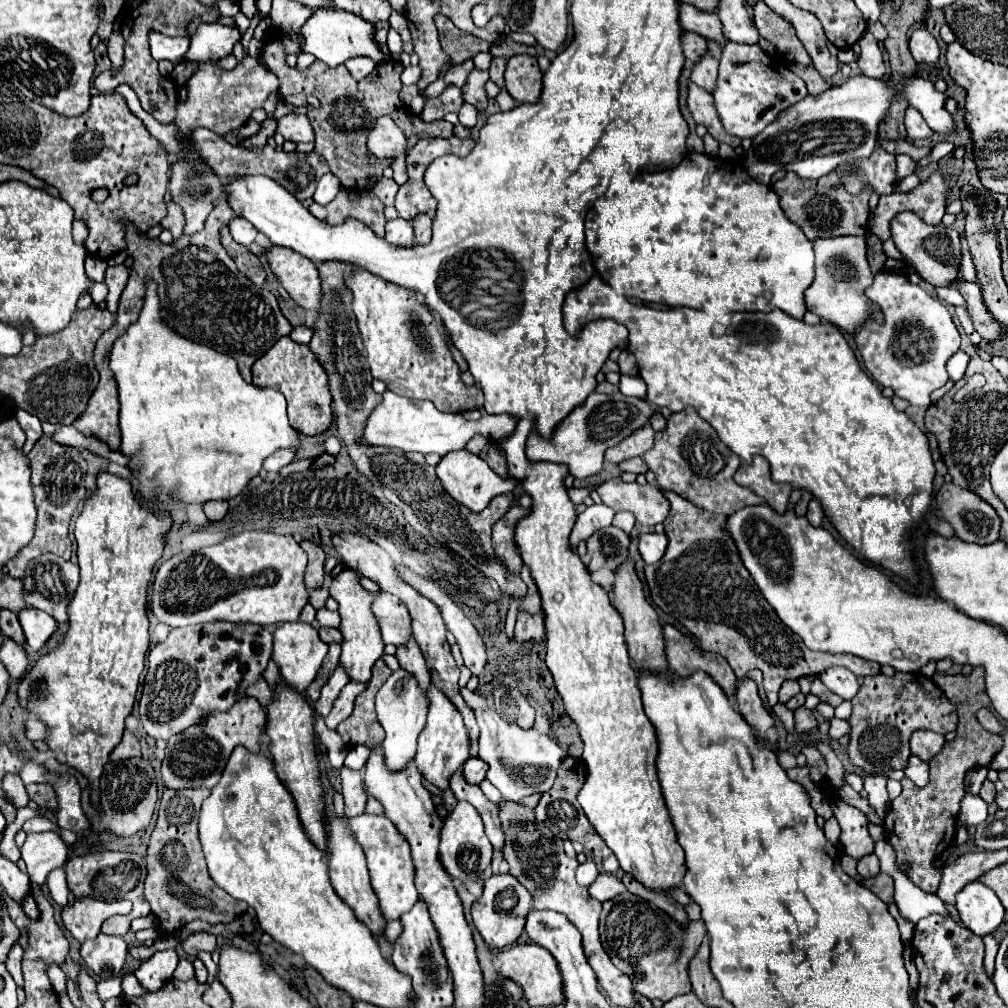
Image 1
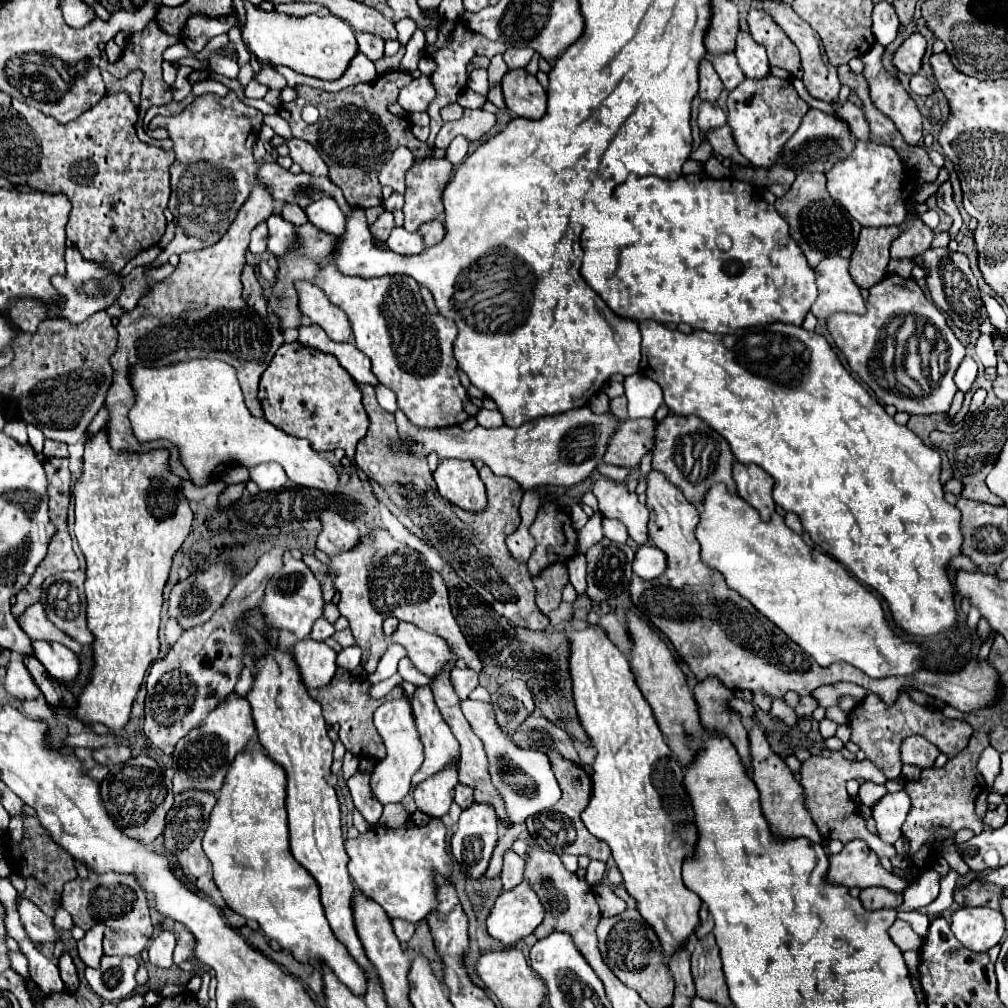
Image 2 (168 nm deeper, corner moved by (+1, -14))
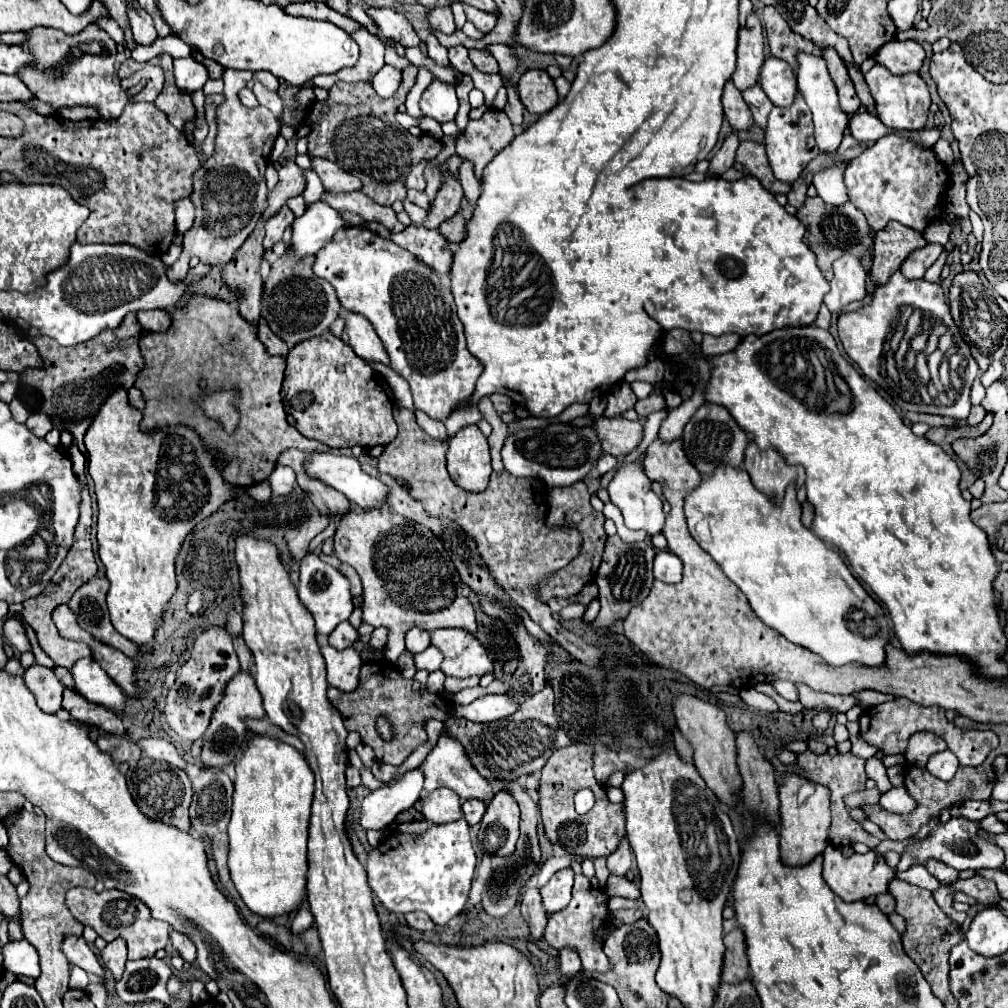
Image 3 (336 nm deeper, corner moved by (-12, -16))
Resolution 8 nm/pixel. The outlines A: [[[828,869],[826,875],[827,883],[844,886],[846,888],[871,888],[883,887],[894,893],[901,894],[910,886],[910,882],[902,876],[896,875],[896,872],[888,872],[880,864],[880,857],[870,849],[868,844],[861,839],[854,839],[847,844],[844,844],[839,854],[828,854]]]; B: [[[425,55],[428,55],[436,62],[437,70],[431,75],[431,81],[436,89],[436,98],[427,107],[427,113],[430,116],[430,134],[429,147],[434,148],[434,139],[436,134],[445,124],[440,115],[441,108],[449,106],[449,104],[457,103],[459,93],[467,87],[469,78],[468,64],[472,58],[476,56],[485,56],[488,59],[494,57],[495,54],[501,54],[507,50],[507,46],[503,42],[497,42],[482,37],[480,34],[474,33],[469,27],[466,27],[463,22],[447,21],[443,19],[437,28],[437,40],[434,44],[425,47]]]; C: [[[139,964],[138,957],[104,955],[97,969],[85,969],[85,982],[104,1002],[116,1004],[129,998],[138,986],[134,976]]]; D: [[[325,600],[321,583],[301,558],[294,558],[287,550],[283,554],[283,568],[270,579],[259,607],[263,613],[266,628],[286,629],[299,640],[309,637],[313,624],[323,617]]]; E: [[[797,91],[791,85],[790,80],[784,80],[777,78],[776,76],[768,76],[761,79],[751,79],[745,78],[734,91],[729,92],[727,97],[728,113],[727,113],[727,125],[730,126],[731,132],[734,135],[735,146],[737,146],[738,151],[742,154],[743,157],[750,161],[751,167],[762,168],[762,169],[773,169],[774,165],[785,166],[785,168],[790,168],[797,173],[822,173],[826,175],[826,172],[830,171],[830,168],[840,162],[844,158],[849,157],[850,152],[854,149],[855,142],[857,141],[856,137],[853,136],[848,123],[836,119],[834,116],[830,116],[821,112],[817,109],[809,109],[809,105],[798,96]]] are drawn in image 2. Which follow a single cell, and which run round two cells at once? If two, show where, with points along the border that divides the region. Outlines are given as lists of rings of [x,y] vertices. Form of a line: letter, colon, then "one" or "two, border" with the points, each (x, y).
A: one
B: one
C: one
D: one
E: two, border (809, 109), (803, 115), (793, 135), (782, 148), (776, 160), (777, 164)

